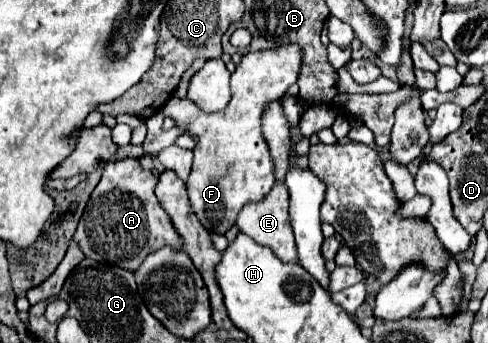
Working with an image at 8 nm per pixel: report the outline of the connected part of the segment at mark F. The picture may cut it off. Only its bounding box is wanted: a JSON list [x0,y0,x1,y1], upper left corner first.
[161,44,303,234]

